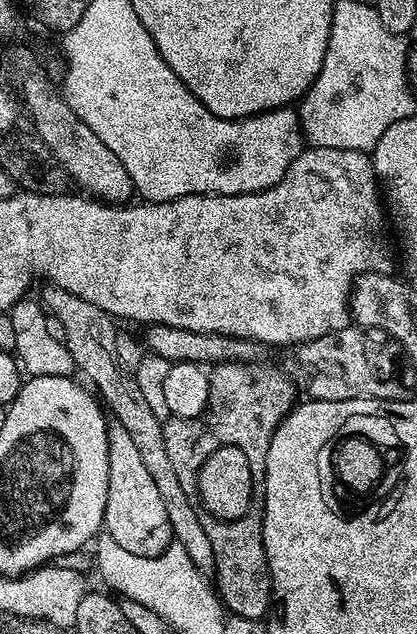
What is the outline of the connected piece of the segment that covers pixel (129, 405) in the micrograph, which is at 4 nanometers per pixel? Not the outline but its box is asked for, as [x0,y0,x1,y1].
[41,287,214,570]

